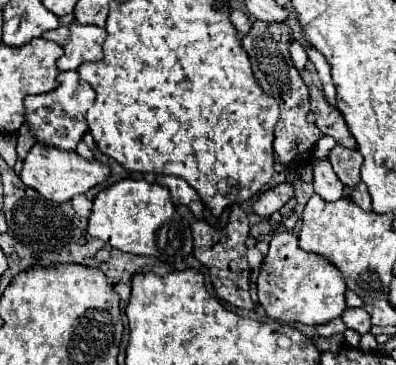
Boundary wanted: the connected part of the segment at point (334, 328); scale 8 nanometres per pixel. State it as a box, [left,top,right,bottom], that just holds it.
[315,318,345,336]

